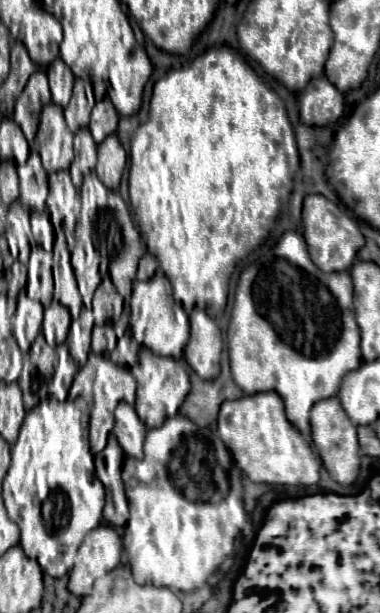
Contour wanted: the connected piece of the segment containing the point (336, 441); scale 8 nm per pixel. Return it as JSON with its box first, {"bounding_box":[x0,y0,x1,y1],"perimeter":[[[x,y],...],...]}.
{"bounding_box":[311,398,359,486],"perimeter":[[[327,398],[317,402],[311,410],[311,432],[313,432],[313,444],[323,460],[325,470],[329,476],[343,484],[351,486],[359,476],[359,444],[357,444],[357,428],[349,418],[345,418],[345,410],[341,410],[341,404],[337,398]]]}

